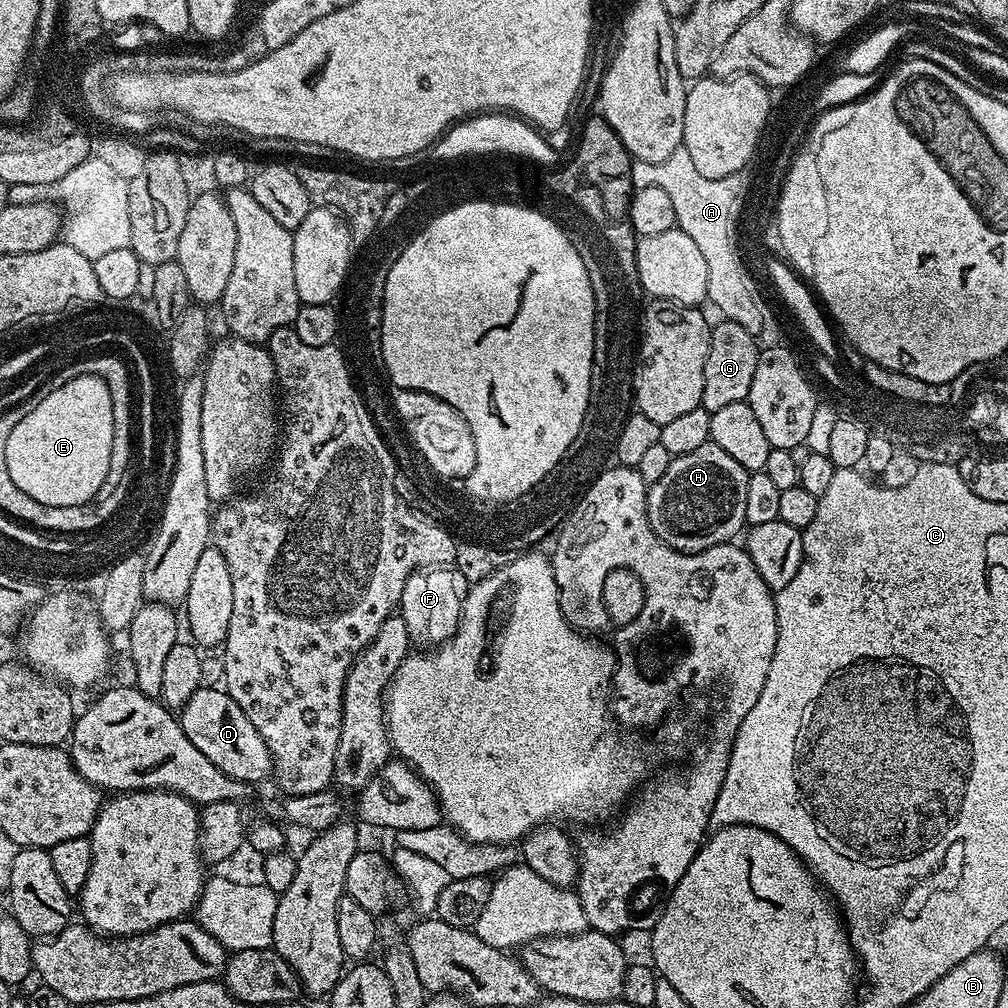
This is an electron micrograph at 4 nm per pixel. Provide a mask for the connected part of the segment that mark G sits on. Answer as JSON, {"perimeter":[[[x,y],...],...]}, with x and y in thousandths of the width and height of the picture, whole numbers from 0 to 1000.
{"perimeter":[[[715,316],[713,320],[707,320],[704,325],[704,339],[694,396],[694,404],[704,410],[717,407],[728,399],[741,398],[744,379],[748,379],[748,367],[752,363],[752,355],[755,351],[755,346],[750,345],[751,334],[739,324],[720,316]]]}

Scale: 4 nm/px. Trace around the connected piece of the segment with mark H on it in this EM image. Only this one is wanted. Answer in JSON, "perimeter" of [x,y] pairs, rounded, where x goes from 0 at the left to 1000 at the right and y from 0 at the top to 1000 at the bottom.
{"perimeter":[[[705,438],[692,442],[686,450],[677,450],[667,453],[665,462],[661,462],[661,470],[653,474],[653,478],[643,481],[643,513],[645,522],[661,542],[665,542],[674,548],[695,548],[704,542],[721,540],[731,535],[730,531],[739,527],[740,521],[740,478],[742,467],[716,442]]]}

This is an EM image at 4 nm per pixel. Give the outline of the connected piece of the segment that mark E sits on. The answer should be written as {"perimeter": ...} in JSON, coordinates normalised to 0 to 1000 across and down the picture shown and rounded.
{"perimeter":[[[97,373],[73,375],[64,382],[52,385],[42,395],[34,407],[10,427],[10,435],[6,438],[6,462],[10,465],[10,474],[14,479],[26,486],[30,494],[42,498],[46,502],[68,504],[95,496],[97,484],[105,475],[109,463],[110,444],[103,444],[103,454],[99,454],[99,462],[95,462],[95,429],[113,429],[113,407],[110,399],[112,386]]]}

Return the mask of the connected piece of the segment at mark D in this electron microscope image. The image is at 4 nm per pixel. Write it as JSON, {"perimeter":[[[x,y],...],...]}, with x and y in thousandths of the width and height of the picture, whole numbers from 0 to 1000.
{"perimeter":[[[199,681],[192,688],[188,688],[188,696],[185,696],[183,701],[178,703],[177,713],[185,732],[188,732],[188,736],[192,736],[192,740],[196,740],[196,744],[200,744],[200,748],[204,748],[204,752],[208,752],[208,756],[212,756],[212,760],[220,764],[220,768],[251,780],[257,779],[257,774],[262,774],[265,770],[267,773],[271,769],[270,749],[260,728],[252,724],[248,712],[240,708],[240,700],[236,700],[236,696],[232,696],[232,692],[228,692],[228,688],[221,682]]]}

